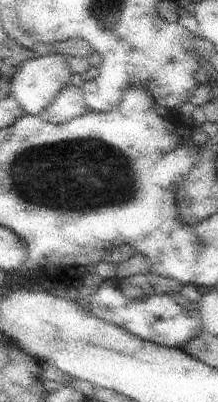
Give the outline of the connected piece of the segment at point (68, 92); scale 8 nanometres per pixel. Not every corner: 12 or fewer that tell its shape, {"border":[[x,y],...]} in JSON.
{"border":[[68,85],[39,116],[64,124],[91,109],[83,90]]}

